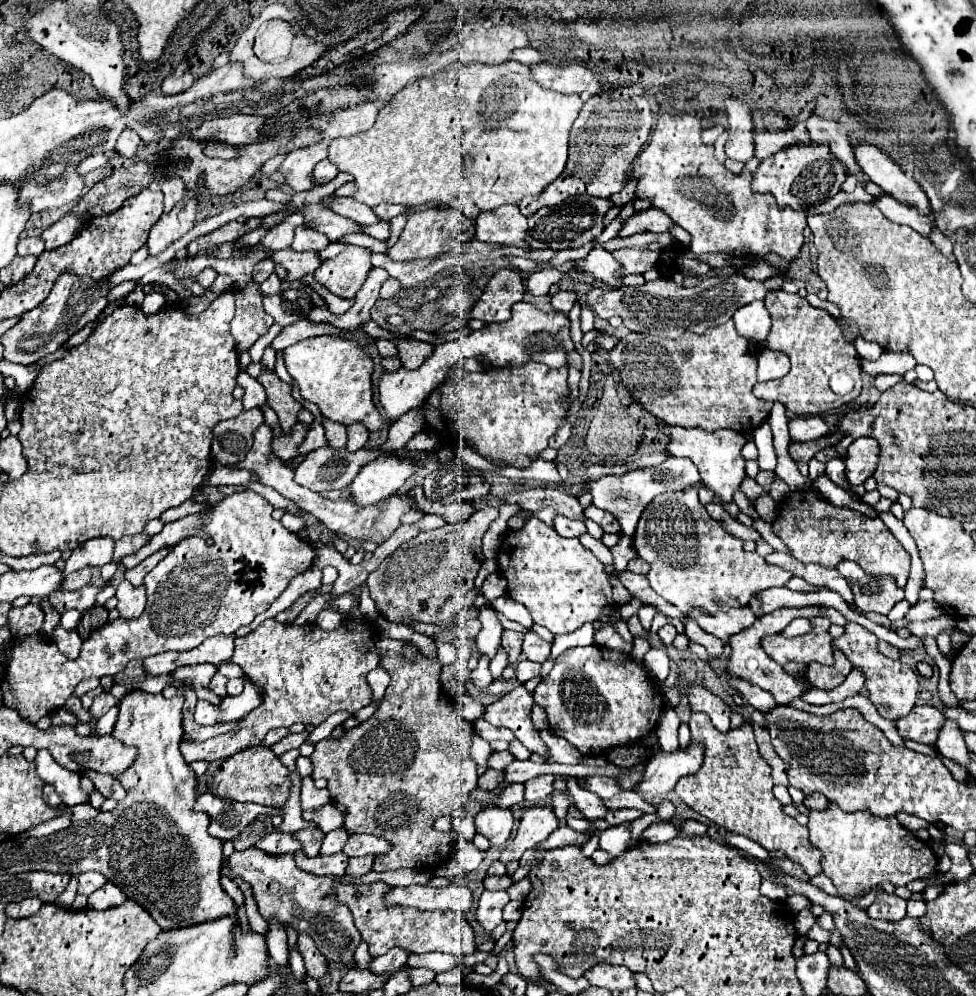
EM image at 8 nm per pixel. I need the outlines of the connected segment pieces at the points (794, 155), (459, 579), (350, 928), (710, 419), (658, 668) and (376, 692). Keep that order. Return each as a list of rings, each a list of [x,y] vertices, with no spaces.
[[[811,142],[809,146],[805,144],[795,144],[789,148],[779,150],[771,158],[763,160],[753,174],[751,188],[761,194],[773,194],[777,204],[781,208],[789,204],[813,204],[811,200],[831,200],[837,192],[841,182],[845,180],[845,168],[833,160],[829,148],[825,144],[815,144]]]
[[[485,506],[461,524],[447,524],[431,532],[421,532],[417,538],[405,542],[405,546],[399,546],[367,578],[369,594],[379,612],[389,622],[411,618],[427,624],[445,624],[453,618],[465,604],[465,594],[473,590],[473,580],[483,562],[481,540],[497,516],[499,508]]]
[[[247,848],[247,850],[235,850],[231,854],[231,858],[227,860],[229,870],[245,880],[255,896],[259,914],[269,922],[269,918],[277,918],[277,922],[283,928],[293,928],[297,930],[297,934],[309,934],[313,938],[313,942],[317,944],[319,952],[331,962],[341,962],[341,964],[349,964],[353,960],[353,952],[361,940],[355,924],[353,924],[353,916],[351,911],[345,906],[339,904],[335,894],[333,894],[333,876],[315,876],[309,872],[303,872],[301,868],[297,868],[295,860],[291,854],[261,854],[261,850],[257,848]]]
[[[729,320],[705,334],[685,332],[677,340],[629,332],[609,352],[609,362],[617,368],[629,396],[665,424],[705,428],[709,432],[721,428],[751,432],[769,416],[773,406],[753,394],[757,382],[755,354],[753,344],[739,336]]]
[[[651,648],[645,654],[645,668],[647,668],[649,676],[653,678],[653,682],[661,684],[671,670],[671,660],[663,648]]]
[[[377,666],[375,670],[371,670],[367,674],[367,682],[369,682],[371,690],[373,690],[373,702],[377,702],[385,694],[385,688],[389,684],[389,674],[381,666]]]

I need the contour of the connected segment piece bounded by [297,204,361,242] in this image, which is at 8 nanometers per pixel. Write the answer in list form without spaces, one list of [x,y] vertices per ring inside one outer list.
[[[321,204],[303,206],[297,212],[303,212],[305,214],[305,224],[309,224],[317,232],[323,232],[331,242],[339,242],[347,234],[361,232],[359,224],[355,224],[349,218],[343,218],[343,216],[335,214],[333,210],[325,210]]]

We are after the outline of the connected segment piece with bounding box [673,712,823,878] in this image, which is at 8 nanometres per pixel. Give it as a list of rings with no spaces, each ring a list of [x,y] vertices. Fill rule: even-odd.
[[[693,712],[691,718],[689,718],[689,728],[691,728],[691,740],[693,742],[701,742],[705,746],[705,758],[703,758],[701,768],[695,774],[679,778],[679,782],[673,788],[673,792],[689,808],[693,808],[695,812],[703,814],[705,818],[709,818],[717,826],[721,826],[725,830],[733,830],[737,834],[743,834],[743,836],[759,842],[769,852],[781,850],[793,864],[799,864],[809,878],[813,878],[819,872],[823,872],[821,852],[817,848],[813,848],[813,844],[809,842],[807,828],[801,826],[793,816],[787,816],[783,812],[783,804],[771,792],[773,790],[773,782],[771,782],[771,776],[769,776],[771,768],[769,768],[769,764],[757,752],[757,742],[755,742],[755,736],[753,736],[753,726],[743,722],[739,728],[733,728],[729,732],[719,732],[711,724],[711,718],[705,712]]]

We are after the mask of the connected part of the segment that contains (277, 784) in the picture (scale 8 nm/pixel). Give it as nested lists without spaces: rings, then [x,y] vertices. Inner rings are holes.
[[[253,746],[223,760],[219,770],[215,770],[213,774],[209,790],[215,796],[229,798],[235,802],[257,802],[257,804],[281,808],[289,800],[291,778],[289,778],[289,770],[281,764],[281,760],[273,754],[271,748]]]

